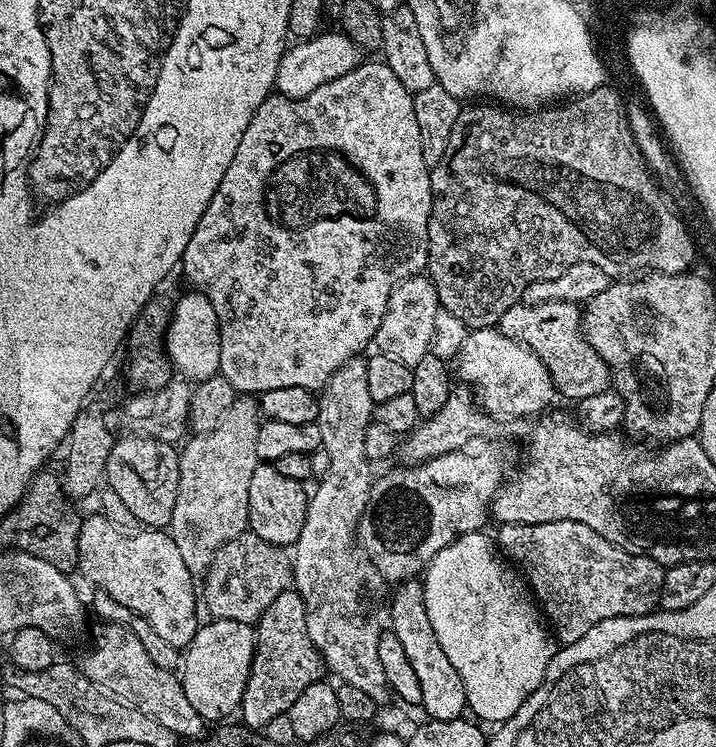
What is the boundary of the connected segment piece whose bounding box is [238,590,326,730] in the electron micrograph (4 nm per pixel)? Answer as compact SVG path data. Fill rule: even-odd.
M294 590L278 594L278 598L266 606L254 629L253 660L238 716L245 728L263 730L270 718L283 716L290 706L294 706L298 694L302 694L306 686L321 679L320 671L323 673L326 665L320 659L320 652L314 642L310 642L306 630L306 606Z

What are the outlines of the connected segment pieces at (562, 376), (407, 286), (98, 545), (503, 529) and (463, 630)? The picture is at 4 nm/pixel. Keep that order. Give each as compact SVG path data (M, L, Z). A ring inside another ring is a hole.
M561 300L541 304L521 302L510 306L510 310L502 314L498 331L506 338L517 340L524 348L529 348L543 362L552 385L561 397L564 395L568 400L579 402L609 391L608 367L584 336L581 305Z
M421 274L404 280L390 294L386 302L386 314L382 314L382 326L378 326L374 348L379 355L395 358L403 364L417 364L432 350L434 318L442 311L440 299L432 281Z
M102 514L85 515L80 526L78 554L79 571L84 571L105 592L107 599L146 618L170 646L181 650L188 647L198 629L198 588L192 585L194 577L167 531L139 530L128 535L116 529Z
M555 520L541 524L502 524L498 531L503 555L522 573L561 645L578 642L590 626L606 622L606 618L646 616L657 611L665 565L606 542L590 526Z
M483 531L468 532L450 546L438 550L422 573L422 583L430 626L434 626L434 634L438 634L442 651L446 653L446 658L450 658L454 670L458 670L462 686L466 686L467 711L473 712L471 715L480 722L503 722L509 720L518 706L522 706L524 699L538 690L543 682L554 655L554 636L546 627L541 609L517 569L501 555L497 545L493 541L492 545L484 535Z

